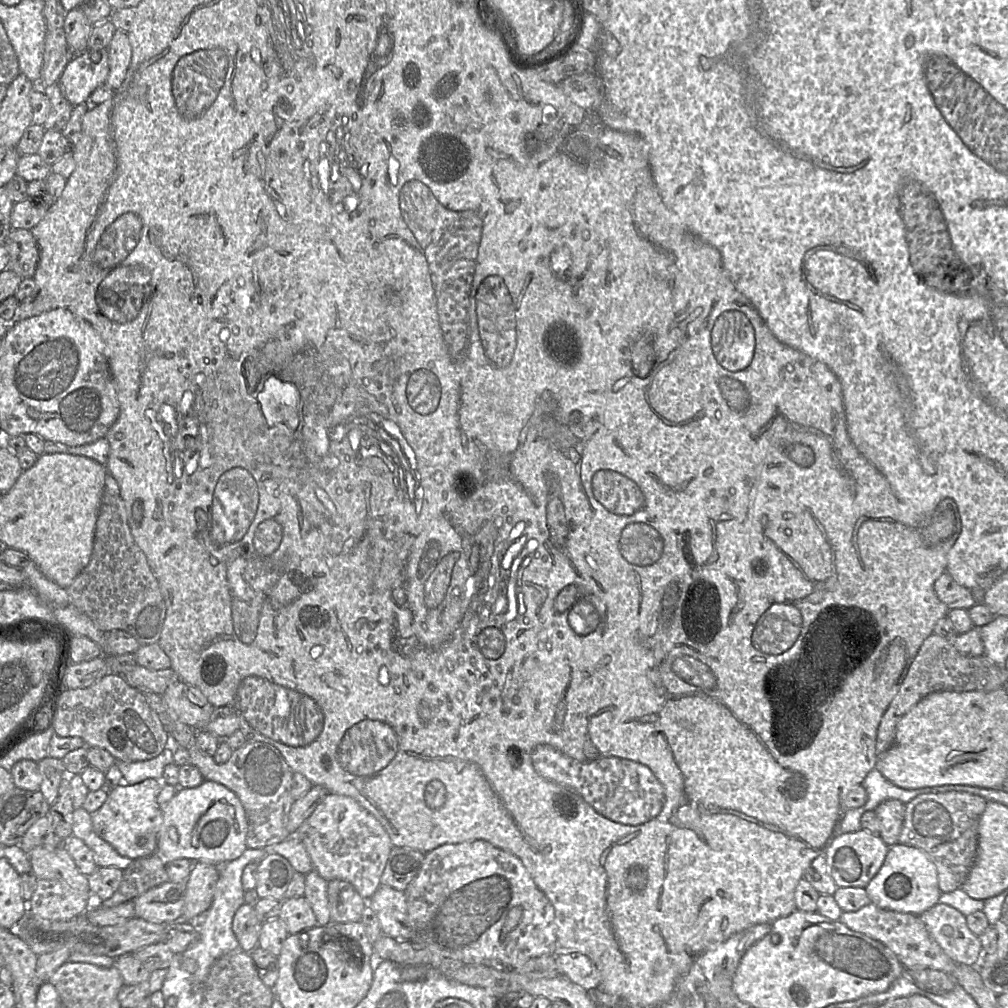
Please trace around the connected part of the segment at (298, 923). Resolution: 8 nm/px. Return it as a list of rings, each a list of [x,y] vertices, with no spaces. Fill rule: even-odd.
[[[304,896],[284,899],[279,919],[289,934],[297,934],[318,925],[315,914]]]

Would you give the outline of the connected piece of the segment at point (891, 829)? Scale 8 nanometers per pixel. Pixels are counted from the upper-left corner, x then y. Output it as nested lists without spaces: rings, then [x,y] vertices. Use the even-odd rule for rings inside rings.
[[[889,799],[874,810],[880,821],[879,836],[889,847],[898,844],[905,817],[905,805],[900,800]]]

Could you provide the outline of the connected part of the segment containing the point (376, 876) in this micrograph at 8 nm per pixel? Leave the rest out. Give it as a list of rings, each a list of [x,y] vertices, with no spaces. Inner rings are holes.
[[[327,793],[295,834],[302,841],[310,856],[313,871],[327,882],[333,879],[344,880],[350,883],[367,901],[381,886],[380,879],[393,844],[382,825],[351,797]]]

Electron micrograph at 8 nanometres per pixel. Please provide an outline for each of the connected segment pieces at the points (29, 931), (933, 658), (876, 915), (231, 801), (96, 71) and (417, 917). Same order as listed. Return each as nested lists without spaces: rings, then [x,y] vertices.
[[[26,913],[14,929],[8,930],[13,931],[38,956],[65,948],[71,953],[103,955],[115,959],[162,942],[169,937],[171,927],[172,923],[152,923],[137,917],[119,925],[97,926],[89,923],[84,915],[68,921],[49,921]]]
[[[934,633],[931,634],[920,647],[898,693],[880,720],[876,738],[878,758],[893,744],[900,719],[928,694],[938,691],[989,692],[1003,687],[1005,687],[1005,673],[985,655],[965,656],[955,649],[952,640],[946,640]]]
[[[870,903],[856,912],[842,912],[839,921],[849,929],[884,944],[896,955],[904,968],[925,966],[951,975],[957,966],[930,936],[919,915],[886,910]]]
[[[205,780],[194,788],[181,788],[162,805],[162,823],[156,854],[166,865],[187,858],[197,863],[223,864],[247,849],[248,822],[236,794],[224,785]]]
[[[107,48],[85,49],[71,58],[57,84],[64,97],[75,107],[89,102],[91,93],[106,82],[108,72]]]
[[[472,840],[458,844],[444,844],[425,853],[422,866],[413,881],[404,890],[407,902],[409,927],[412,937],[409,941],[425,946],[434,954],[461,961],[465,964],[495,964],[503,968],[520,967],[529,959],[555,952],[557,935],[555,910],[546,895],[536,886],[523,863],[516,856],[491,845],[485,840]]]

